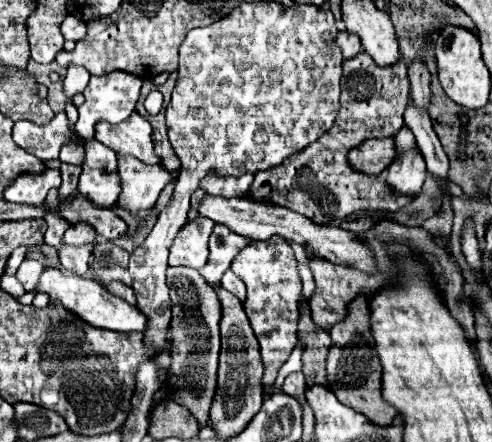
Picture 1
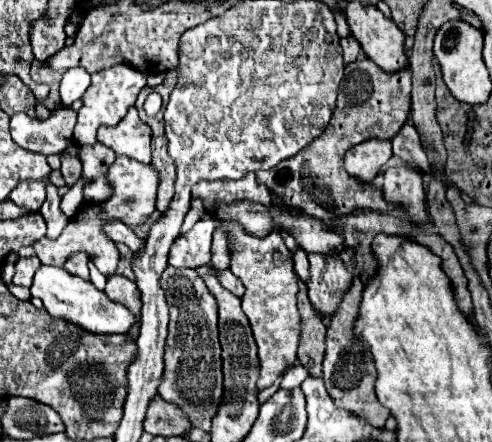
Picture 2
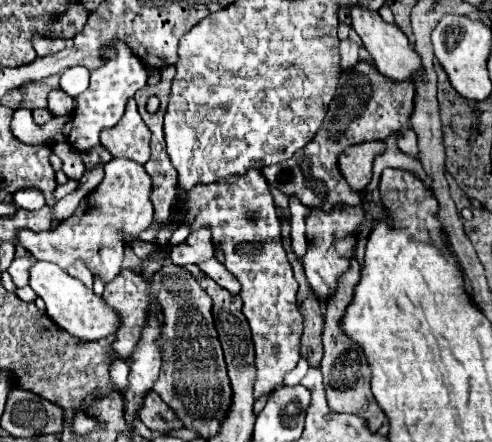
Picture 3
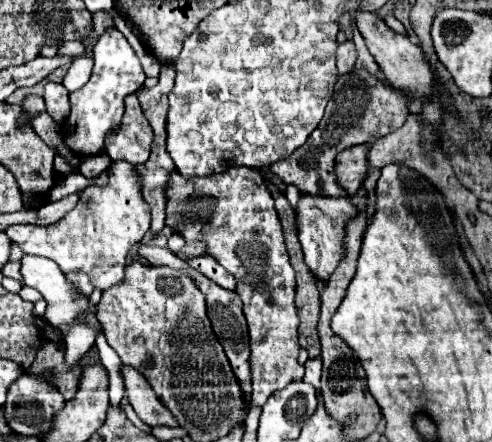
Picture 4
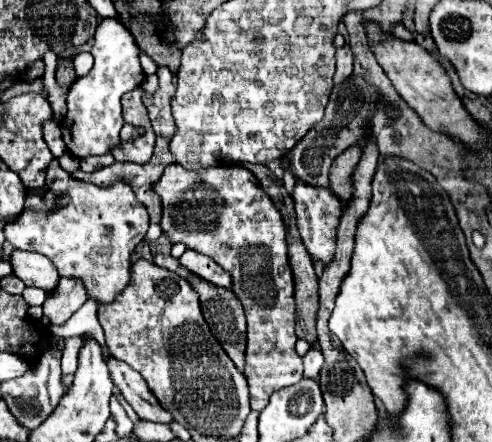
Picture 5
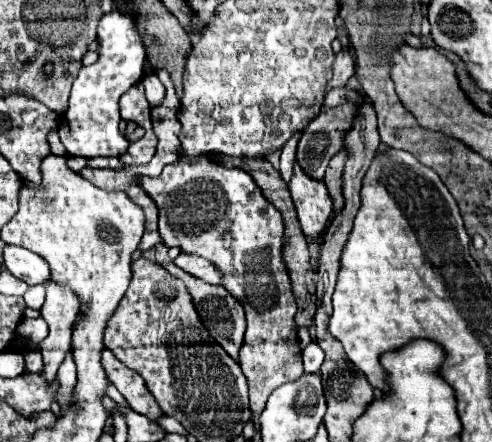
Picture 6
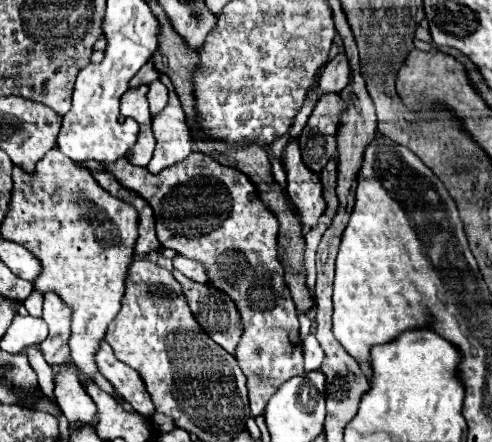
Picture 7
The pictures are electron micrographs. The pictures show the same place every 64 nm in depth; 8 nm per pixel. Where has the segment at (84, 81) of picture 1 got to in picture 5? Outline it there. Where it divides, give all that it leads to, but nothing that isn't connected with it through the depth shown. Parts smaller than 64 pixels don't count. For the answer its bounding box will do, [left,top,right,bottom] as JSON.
[74,52,94,78]

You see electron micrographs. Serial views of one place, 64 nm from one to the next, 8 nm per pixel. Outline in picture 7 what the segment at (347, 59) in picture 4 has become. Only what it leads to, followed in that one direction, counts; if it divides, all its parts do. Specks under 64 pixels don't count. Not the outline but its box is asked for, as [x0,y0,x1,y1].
[320,52,350,94]

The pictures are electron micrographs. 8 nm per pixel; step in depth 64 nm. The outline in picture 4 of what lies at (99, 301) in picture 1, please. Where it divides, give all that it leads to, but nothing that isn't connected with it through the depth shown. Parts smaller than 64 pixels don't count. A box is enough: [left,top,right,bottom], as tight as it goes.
[20,254,96,368]

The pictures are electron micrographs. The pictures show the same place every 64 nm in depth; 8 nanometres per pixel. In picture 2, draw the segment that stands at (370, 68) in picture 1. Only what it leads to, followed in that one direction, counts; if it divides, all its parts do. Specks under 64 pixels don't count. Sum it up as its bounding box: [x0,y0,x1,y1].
[256,60,412,222]

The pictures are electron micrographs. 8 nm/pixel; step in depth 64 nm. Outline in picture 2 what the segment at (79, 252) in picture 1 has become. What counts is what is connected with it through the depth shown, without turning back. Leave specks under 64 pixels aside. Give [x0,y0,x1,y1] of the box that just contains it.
[66,254,90,280]

